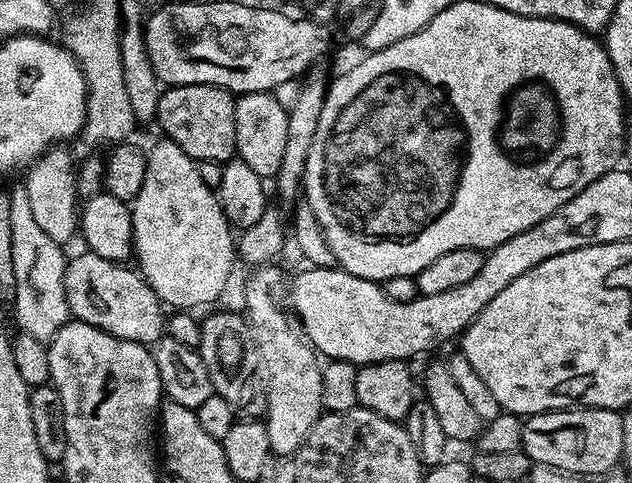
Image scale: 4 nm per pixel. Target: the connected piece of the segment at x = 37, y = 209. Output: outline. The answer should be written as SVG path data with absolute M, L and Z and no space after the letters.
M57 144L44 151L31 166L27 167L22 178L26 188L26 196L30 200L30 209L34 212L34 220L38 220L42 232L50 236L50 240L67 244L78 230L78 170L72 167L72 154L69 147Z

